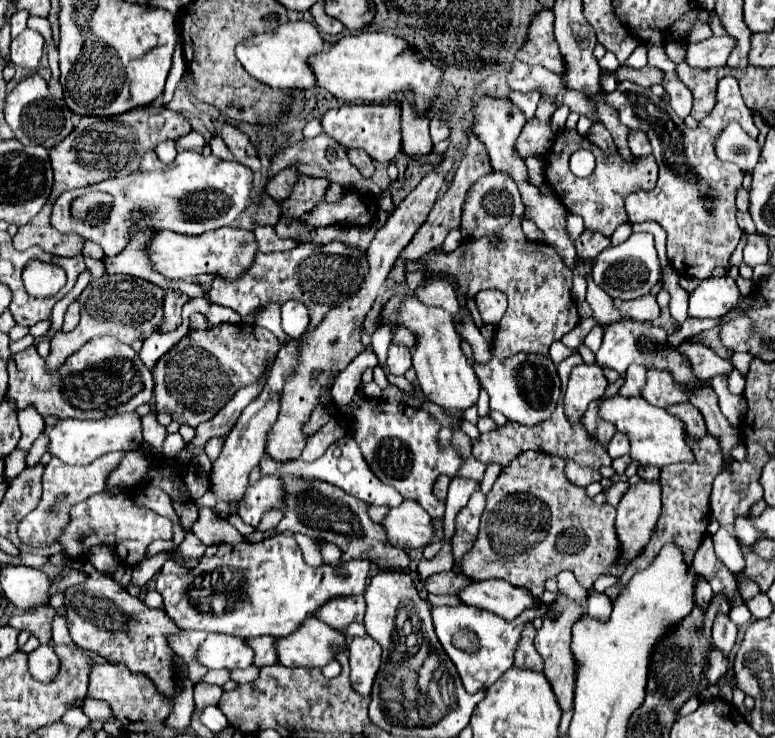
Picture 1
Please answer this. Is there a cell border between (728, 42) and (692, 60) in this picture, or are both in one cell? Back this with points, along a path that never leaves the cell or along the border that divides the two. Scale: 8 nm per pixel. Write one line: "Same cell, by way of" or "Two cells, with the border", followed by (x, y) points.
Same cell, by way of (718, 44)

